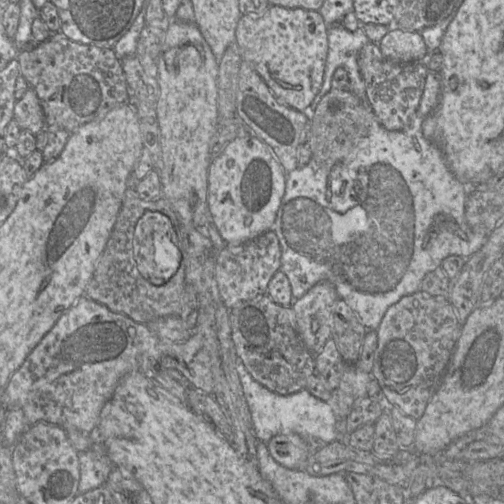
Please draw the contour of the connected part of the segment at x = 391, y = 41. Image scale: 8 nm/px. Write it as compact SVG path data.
M390 28L378 43L383 56L396 62L421 61L428 51L419 32Z

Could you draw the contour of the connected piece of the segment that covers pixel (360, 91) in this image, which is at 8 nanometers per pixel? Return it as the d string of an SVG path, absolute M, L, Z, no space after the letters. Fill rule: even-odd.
M337 24L328 27L328 54L326 59L326 65L324 70L324 77L321 88L315 96L311 105L302 111L309 121L313 117L313 113L323 98L332 89L332 78L335 70L339 67L343 67L348 73L348 89L356 95L363 103L365 108L370 111L370 124L368 127L367 135L364 136L357 145L353 148L350 154L341 162L336 164L325 164L324 161L315 160L311 158L310 162L303 167L298 167L291 171L286 176L285 193L282 197L281 204L277 211L276 219L271 227L271 230L276 234L280 249L280 271L282 271L289 280L291 287L291 293L293 300L300 299L310 288L316 285L320 281L330 282L337 292L338 298L342 299L356 314L361 324L366 330L377 330L386 311L390 306L398 302L402 297L414 294L420 291L420 285L425 275L440 267L440 264L444 258L451 255L460 256L464 259L469 258L476 251L486 243L488 236L474 232L465 220L465 201L467 197L468 187L460 183L447 166L440 150L429 142L423 135L422 124L428 115L430 115L439 103L441 94L441 78L439 72L428 71L423 93L414 113L410 124L400 131L386 130L375 117L365 90L365 84L358 65L358 53L369 42L368 37L365 35L361 26L355 31L348 31L343 25Z

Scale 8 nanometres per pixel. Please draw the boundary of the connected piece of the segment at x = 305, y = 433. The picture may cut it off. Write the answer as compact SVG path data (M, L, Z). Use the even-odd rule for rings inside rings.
M237 359L236 371L251 413L254 434L259 441L267 443L276 435L290 433L298 434L310 442L320 445L340 440L339 419L335 414L332 402L322 401L306 389L289 395L272 392L254 380L239 359Z

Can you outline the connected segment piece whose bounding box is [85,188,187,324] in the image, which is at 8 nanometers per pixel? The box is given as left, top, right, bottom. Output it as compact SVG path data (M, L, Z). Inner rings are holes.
M127 188L124 192L121 209L118 213L106 246L95 266L94 273L86 286L85 296L103 304L110 311L123 314L141 324L150 324L165 317L179 317L182 306L182 294L185 286L187 255L181 241L180 222L169 202L162 196L152 201L142 200L137 192ZM148 212L162 212L171 221L179 240L181 260L176 273L163 285L156 286L148 282L139 273L133 255L133 238L136 223L150 223Z

